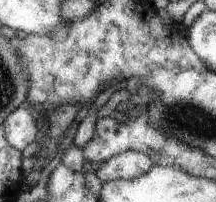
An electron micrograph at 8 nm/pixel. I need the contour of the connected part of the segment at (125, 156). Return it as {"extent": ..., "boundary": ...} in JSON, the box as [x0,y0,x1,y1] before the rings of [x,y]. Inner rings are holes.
{"extent":[94,150,154,182],"boundary":[[[127,150],[94,166],[94,172],[104,182],[111,180],[134,180],[147,173],[154,163],[148,155]]]}

